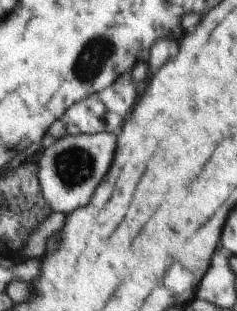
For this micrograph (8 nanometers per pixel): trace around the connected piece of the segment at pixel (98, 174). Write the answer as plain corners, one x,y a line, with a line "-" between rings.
97,133
61,137
53,145
41,150
40,157
35,163
38,165
38,179
43,196
51,209
69,213
77,207
85,207
91,201
91,195
95,193
101,179
109,173
115,147
117,135

